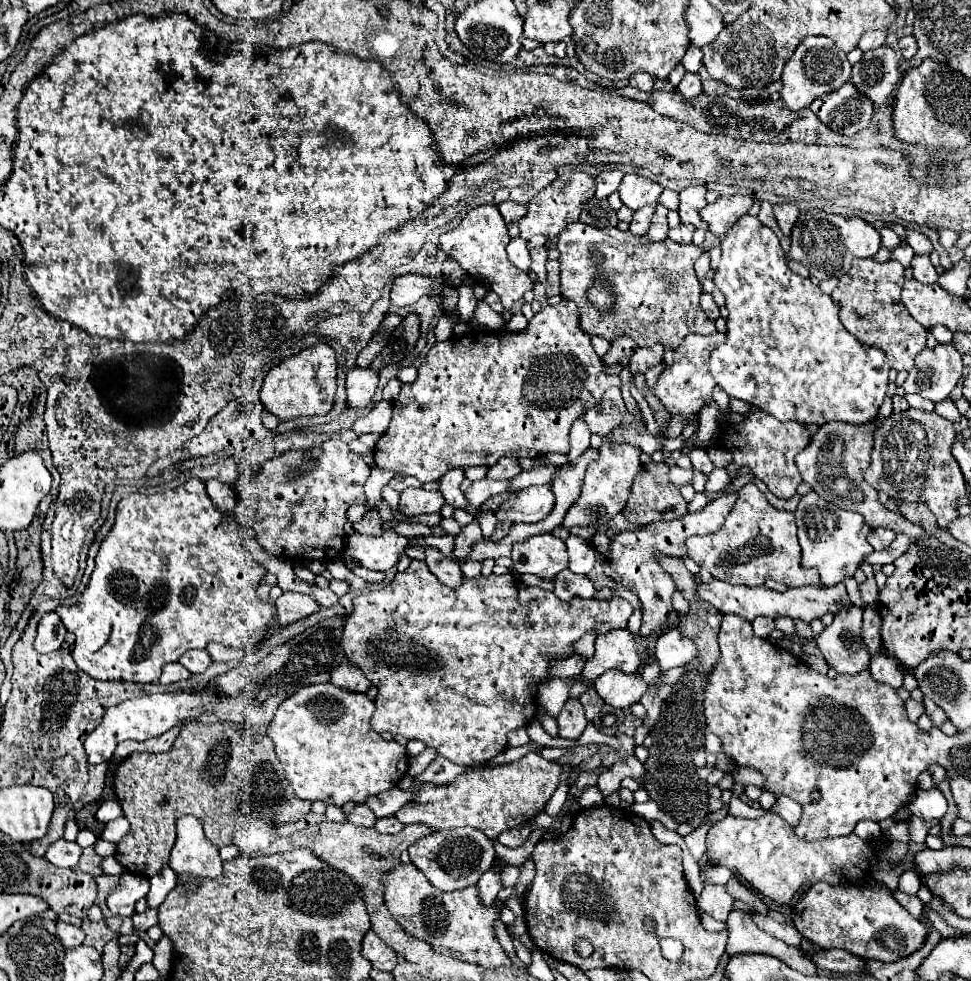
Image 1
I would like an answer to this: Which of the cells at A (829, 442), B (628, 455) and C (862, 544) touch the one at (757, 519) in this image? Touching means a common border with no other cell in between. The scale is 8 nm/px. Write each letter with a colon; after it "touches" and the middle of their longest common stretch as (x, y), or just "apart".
A: apart
B: apart
C: touches (801, 552)

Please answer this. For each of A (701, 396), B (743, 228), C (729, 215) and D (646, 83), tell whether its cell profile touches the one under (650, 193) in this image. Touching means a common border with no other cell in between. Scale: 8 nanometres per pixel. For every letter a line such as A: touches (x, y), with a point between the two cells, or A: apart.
A: apart
B: apart
C: apart
D: apart

